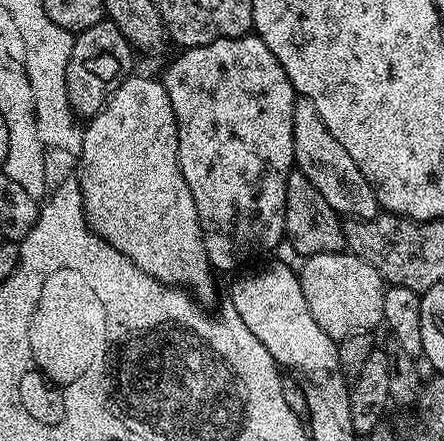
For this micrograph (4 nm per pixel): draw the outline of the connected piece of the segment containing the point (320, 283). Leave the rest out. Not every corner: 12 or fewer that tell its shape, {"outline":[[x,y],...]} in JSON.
{"outline":[[347,251],[299,272],[314,323],[343,339],[384,320],[386,282]]}

